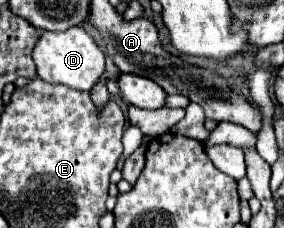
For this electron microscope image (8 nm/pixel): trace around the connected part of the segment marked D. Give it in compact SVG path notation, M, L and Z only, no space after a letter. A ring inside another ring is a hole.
M71 26L63 32L41 30L41 36L33 48L33 60L37 64L37 76L51 84L65 84L75 90L89 90L105 70L105 54L95 40L81 28Z

